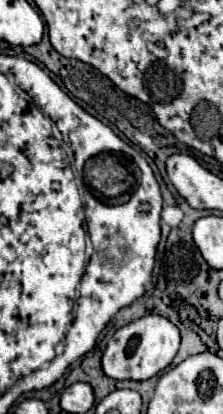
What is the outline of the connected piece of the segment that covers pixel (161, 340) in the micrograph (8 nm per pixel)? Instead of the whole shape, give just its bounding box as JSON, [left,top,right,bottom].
[102,314,180,380]

